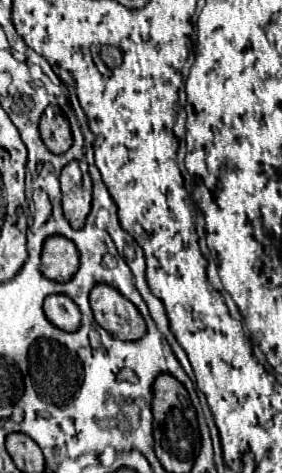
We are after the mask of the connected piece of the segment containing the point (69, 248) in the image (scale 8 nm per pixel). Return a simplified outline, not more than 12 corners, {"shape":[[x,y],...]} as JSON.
{"shape":[[51,235],[41,251],[41,271],[69,281],[79,269],[71,239]]}

